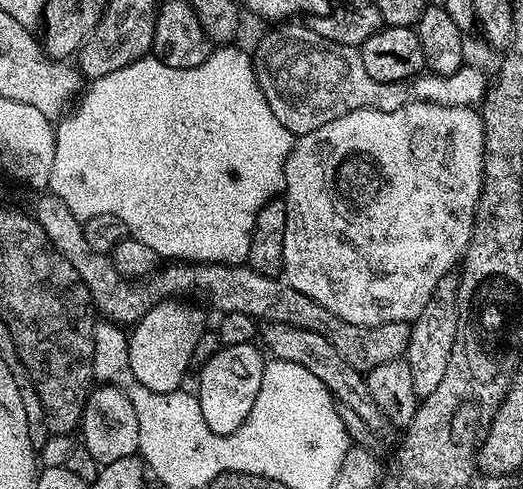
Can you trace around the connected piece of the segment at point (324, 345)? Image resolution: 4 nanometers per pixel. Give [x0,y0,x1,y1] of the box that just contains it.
[258,324,386,431]

